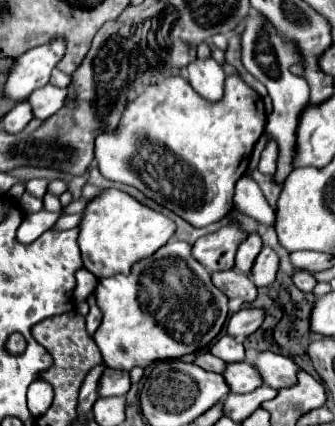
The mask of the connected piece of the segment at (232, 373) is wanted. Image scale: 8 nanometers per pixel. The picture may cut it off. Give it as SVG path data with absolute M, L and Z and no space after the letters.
M247 361L229 363L223 377L227 379L227 385L231 387L233 393L249 393L263 385L263 379L259 377L257 369Z

